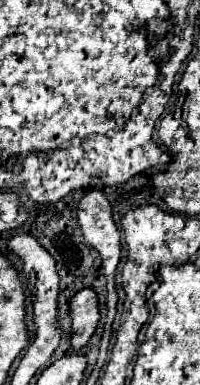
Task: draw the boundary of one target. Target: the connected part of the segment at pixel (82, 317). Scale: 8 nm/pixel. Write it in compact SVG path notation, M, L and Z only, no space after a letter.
M93 287L81 289L73 295L71 321L73 321L71 345L75 351L79 351L93 337L97 323L99 323L99 301L97 301L97 293Z

